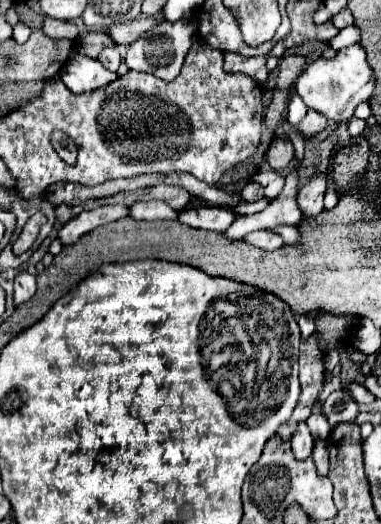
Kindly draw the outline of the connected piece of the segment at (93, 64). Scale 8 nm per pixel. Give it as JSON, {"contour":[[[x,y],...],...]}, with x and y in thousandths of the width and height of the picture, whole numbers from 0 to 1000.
{"contour":[[[189,105],[157,132],[157,147],[168,155],[168,162],[194,177],[231,177],[241,170],[273,166],[278,158],[294,158],[299,151],[310,151],[304,139],[283,135],[257,113],[226,109],[226,105]]]}

